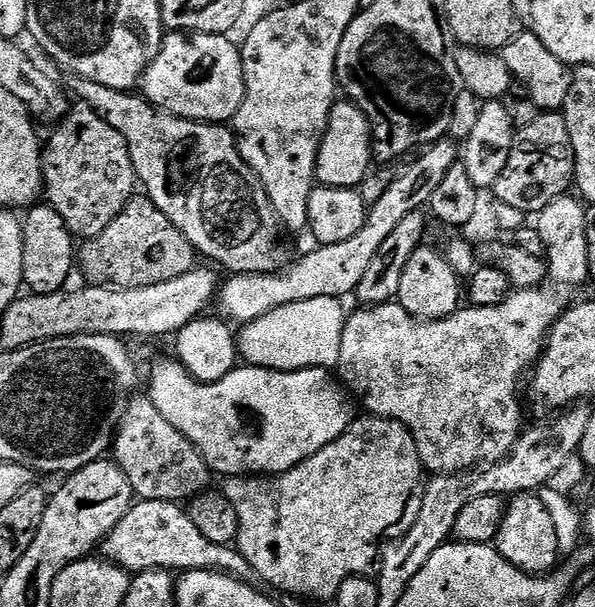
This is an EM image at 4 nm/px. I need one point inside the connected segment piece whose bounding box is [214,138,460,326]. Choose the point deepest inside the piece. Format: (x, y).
(334, 270)

